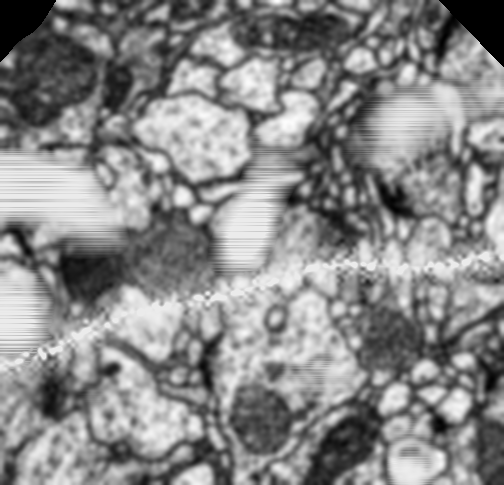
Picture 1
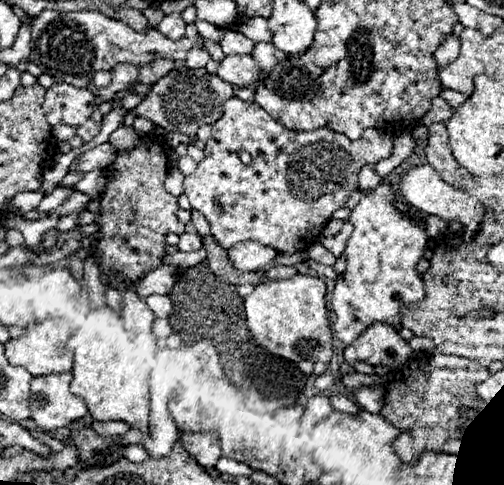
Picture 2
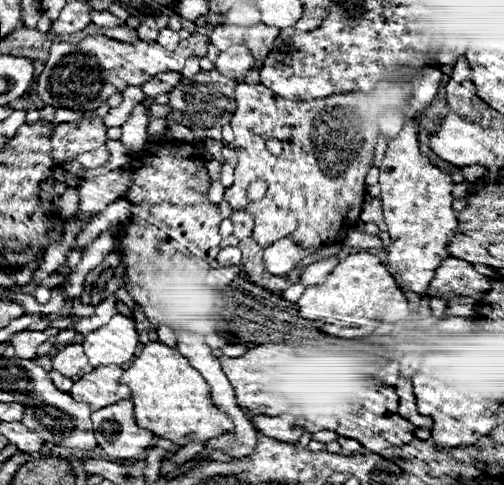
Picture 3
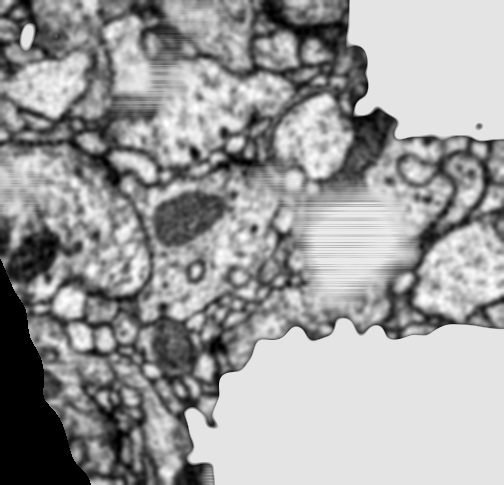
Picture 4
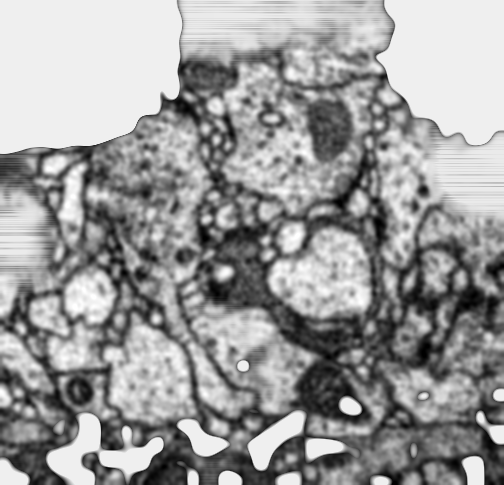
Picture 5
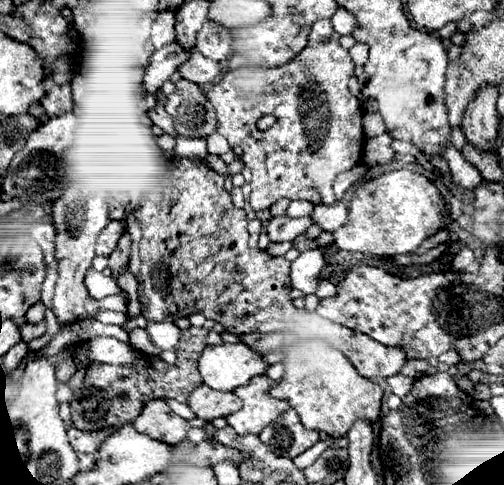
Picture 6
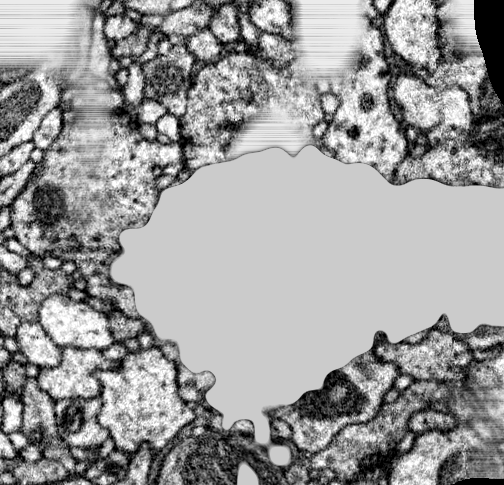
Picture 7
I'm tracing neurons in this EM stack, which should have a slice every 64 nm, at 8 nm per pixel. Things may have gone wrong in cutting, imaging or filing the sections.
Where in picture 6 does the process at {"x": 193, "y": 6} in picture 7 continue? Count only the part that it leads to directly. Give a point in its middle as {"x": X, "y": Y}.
{"x": 164, "y": 62}

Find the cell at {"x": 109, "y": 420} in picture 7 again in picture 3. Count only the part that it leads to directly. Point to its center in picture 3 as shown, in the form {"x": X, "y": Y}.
{"x": 168, "y": 393}

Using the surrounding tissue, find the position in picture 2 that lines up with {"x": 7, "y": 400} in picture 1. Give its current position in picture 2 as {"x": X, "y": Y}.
{"x": 442, "y": 398}

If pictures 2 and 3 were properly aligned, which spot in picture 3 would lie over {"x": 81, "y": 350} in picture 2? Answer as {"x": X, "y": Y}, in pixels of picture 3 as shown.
{"x": 134, "y": 379}

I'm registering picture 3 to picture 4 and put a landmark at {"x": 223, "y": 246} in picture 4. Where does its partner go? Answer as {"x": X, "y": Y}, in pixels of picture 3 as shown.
{"x": 291, "y": 181}

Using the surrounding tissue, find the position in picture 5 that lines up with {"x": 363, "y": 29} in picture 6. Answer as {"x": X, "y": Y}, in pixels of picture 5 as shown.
{"x": 398, "y": 108}

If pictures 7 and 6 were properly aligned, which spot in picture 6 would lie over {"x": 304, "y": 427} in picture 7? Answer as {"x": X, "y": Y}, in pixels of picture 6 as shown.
{"x": 465, "y": 351}

